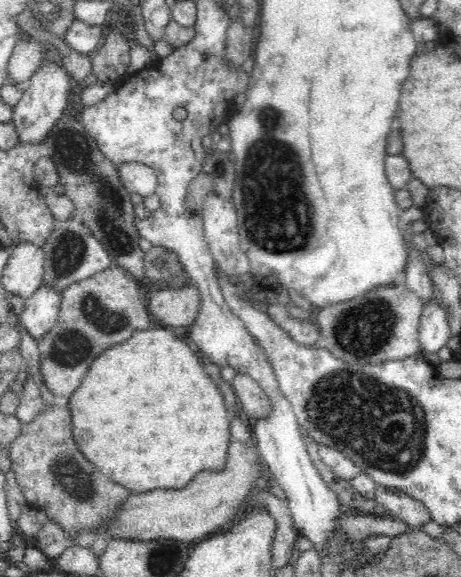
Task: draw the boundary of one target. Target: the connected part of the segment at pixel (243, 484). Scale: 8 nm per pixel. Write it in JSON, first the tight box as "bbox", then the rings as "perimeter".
{"bbox":[37,440,263,559],"perimeter":[[[231,440],[225,469],[220,472],[204,471],[183,489],[155,489],[149,493],[133,493],[105,522],[81,530],[65,530],[60,522],[51,518],[39,527],[37,545],[49,559],[57,559],[68,547],[93,547],[97,539],[107,541],[125,539],[151,541],[173,538],[192,543],[218,533],[242,512],[248,495],[259,488],[263,460],[257,442],[253,445]]]}

